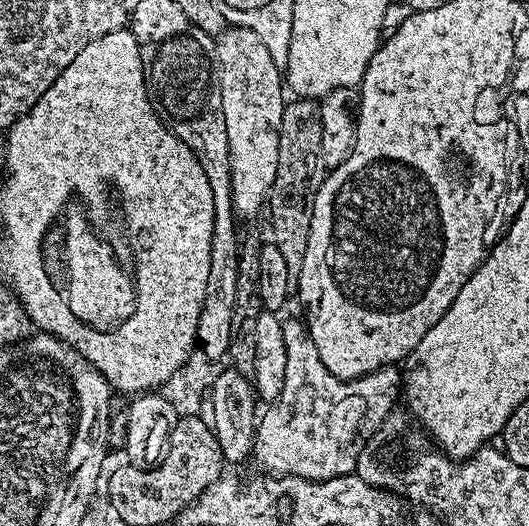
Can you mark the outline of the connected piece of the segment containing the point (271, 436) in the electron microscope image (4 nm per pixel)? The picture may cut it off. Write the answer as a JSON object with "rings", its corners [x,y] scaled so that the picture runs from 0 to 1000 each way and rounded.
{"rings":[[[569,605],[541,606],[535,612],[533,624],[537,625],[537,740],[529,740],[529,755],[516,768],[518,774],[503,791],[490,795],[484,804],[484,825],[480,831],[480,854],[476,859],[478,871],[490,873],[491,878],[503,880],[501,894],[510,899],[539,899],[543,903],[558,903],[569,911],[626,911],[628,907],[643,907],[645,903],[660,903],[677,886],[677,869],[681,863],[679,844],[669,844],[669,833],[682,823],[690,812],[698,816],[715,816],[732,802],[730,797],[737,789],[737,779],[745,774],[745,764],[754,764],[756,745],[764,736],[764,713],[750,696],[739,694],[735,698],[720,698],[703,709],[696,709],[679,721],[645,721],[628,709],[620,709],[620,702],[612,702],[612,686],[605,686],[605,671],[597,671],[597,656],[586,639],[586,627],[578,622],[577,612]]]}

